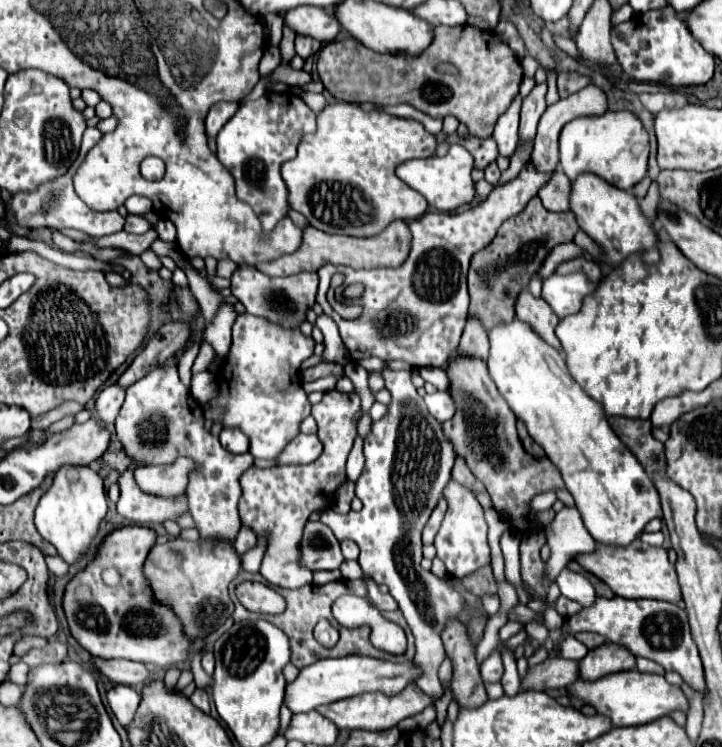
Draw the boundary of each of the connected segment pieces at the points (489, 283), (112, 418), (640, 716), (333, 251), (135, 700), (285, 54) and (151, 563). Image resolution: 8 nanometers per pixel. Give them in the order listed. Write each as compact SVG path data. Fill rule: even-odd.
M534 196L524 212L508 218L496 232L494 240L476 252L470 260L470 272L468 272L468 290L470 290L470 314L478 316L486 330L490 330L496 322L510 322L514 318L514 302L516 296L528 286L530 278L536 274L548 252L562 242L572 242L574 234L578 230L576 216L572 212L548 212L542 210L542 202L538 196ZM524 246L526 246L526 258L524 258ZM524 276L524 278L518 278Z
M108 386L104 388L98 398L96 398L96 406L94 406L94 416L104 422L106 426L112 426L116 422L116 416L120 412L120 406L124 402L124 388L120 386Z
M628 670L628 672L616 672L612 676L604 676L596 682L584 682L578 680L574 682L574 694L584 694L582 698L596 708L598 714L610 718L612 726L640 726L654 722L656 718L670 716L670 712L680 710L688 714L690 704L686 694L682 692L680 686L672 686L664 680L664 676L658 674L642 674L638 670Z
M394 220L386 230L370 238L352 238L352 236L334 236L324 234L312 226L306 226L302 232L302 244L292 254L284 254L284 258L258 262L256 270L268 276L290 276L298 272L316 272L324 264L334 266L350 266L350 268L378 268L378 266L400 266L410 250L410 230L402 220Z
M114 686L108 694L108 704L114 712L114 716L118 718L118 722L128 728L132 724L132 716L136 716L136 710L140 706L140 696L132 686Z
M284 26L284 36L280 42L280 50L282 50L282 62L290 62L290 58L294 56L294 30L290 26Z
M170 538L166 544L156 544L144 564L144 574L152 582L156 600L168 604L184 624L190 638L206 638L216 632L226 618L232 616L234 604L228 596L228 584L240 574L242 560L234 544L222 538L200 538L196 542Z

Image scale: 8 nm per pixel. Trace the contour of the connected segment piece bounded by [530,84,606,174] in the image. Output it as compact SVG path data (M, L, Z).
M590 84L584 90L572 94L568 98L564 98L564 100L558 100L552 106L548 106L548 110L544 112L544 116L540 118L538 134L534 138L534 150L532 150L532 156L530 156L530 162L534 164L534 168L540 174L552 174L556 170L556 166L558 166L558 134L564 128L564 124L568 124L570 120L580 118L580 116L600 116L604 112L606 112L606 96L594 84Z

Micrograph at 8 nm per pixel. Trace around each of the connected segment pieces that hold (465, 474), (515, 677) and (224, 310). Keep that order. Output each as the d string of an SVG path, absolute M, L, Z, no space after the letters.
M458 458L456 464L454 464L454 468L452 468L452 480L456 480L456 482L462 484L462 486L466 486L468 490L472 490L474 496L476 496L476 500L478 500L484 508L492 508L488 492L486 492L484 486L474 478L474 474L468 470L468 466L462 462L462 458Z
M502 648L502 662L504 662L504 674L502 674L502 686L508 696L514 696L520 690L520 674L516 670L516 658L512 648Z
M224 304L218 310L214 322L204 332L204 338L214 346L218 358L226 358L228 356L228 350L230 350L230 328L232 328L234 318L236 318L236 312L232 310L232 304Z

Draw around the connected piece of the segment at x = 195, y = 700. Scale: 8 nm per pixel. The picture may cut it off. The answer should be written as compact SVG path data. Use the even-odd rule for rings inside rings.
M196 690L192 696L190 696L190 702L198 708L198 710L202 710L202 712L206 712L206 714L210 714L210 706L208 706L208 694L204 692L204 690Z

